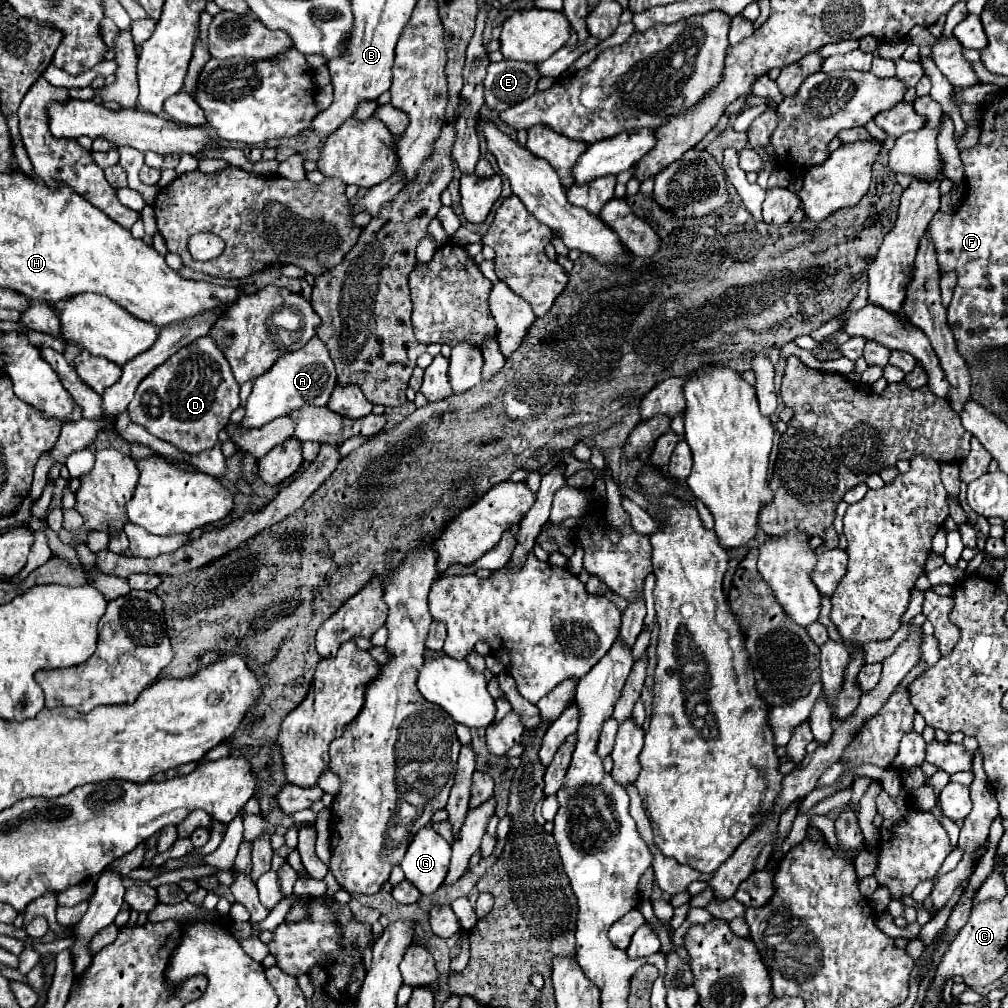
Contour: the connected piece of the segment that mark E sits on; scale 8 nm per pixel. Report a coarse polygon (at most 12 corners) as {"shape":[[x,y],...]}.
{"shape":[[535,64],[487,66],[485,106],[503,112],[535,94]]}

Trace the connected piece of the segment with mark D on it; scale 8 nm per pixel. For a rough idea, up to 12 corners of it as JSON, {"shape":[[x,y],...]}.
{"shape":[[215,340],[181,348],[127,412],[183,452],[217,444],[239,384]]}

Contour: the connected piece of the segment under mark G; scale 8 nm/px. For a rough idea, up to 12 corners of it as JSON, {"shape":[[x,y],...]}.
{"shape":[[421,828],[401,868],[421,892],[433,894],[445,880],[451,846]]}

